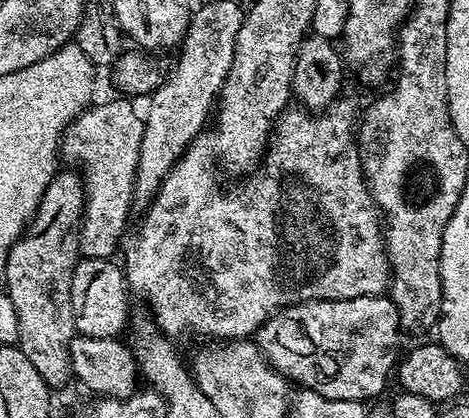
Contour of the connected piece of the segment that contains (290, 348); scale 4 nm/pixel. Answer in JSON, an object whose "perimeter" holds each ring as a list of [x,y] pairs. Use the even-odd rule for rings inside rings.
{"perimeter":[[[385,294],[369,295],[368,297],[352,297],[351,299],[313,299],[310,303],[298,303],[294,307],[288,307],[273,315],[265,325],[256,333],[256,342],[262,354],[266,356],[266,360],[275,367],[284,378],[291,384],[297,385],[302,389],[312,389],[316,393],[320,393],[329,399],[356,399],[359,401],[371,401],[386,387],[386,382],[391,382],[392,372],[395,370],[396,364],[400,359],[400,350],[398,346],[402,343],[404,332],[400,325],[400,317],[396,305]],[[306,331],[318,331],[318,347],[314,344],[314,339]]]}

